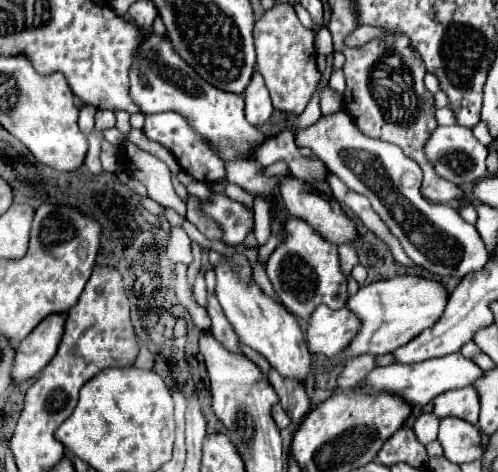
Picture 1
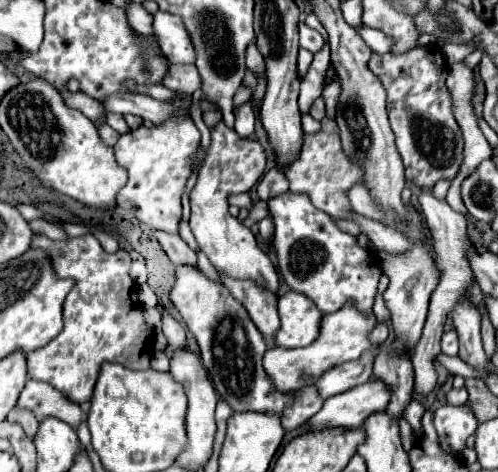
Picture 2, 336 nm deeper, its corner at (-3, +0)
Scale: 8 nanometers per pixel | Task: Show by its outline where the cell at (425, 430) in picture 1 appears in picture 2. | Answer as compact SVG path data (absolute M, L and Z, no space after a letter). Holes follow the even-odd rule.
M451 388L447 394L445 394L445 402L451 404L451 406L463 406L467 402L467 390L461 388L461 390L455 390Z

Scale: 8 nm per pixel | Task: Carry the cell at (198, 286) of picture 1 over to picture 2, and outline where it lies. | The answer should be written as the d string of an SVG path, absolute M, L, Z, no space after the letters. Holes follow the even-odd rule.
M171 118L161 128L144 128L121 134L115 148L115 160L127 170L127 184L117 194L117 206L131 212L153 230L179 234L181 198L187 178L193 172L193 160L199 150L199 130L191 118Z

